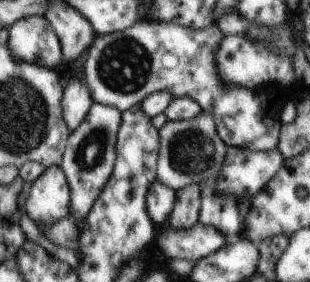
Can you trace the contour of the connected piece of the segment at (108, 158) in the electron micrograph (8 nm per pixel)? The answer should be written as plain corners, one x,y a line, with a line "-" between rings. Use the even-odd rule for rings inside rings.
95,103
91,106
86,120
71,133
67,152
60,166
71,185
71,216
81,224
92,210
103,187
112,177
116,155
116,138
122,112
117,107

